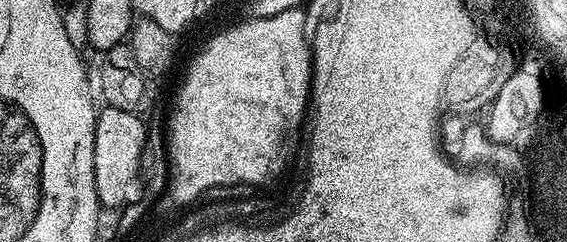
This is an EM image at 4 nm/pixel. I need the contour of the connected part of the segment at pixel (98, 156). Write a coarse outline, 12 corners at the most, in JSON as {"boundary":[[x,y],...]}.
{"boundary":[[102,108],[95,191],[120,210],[137,185],[147,138],[132,109]]}

